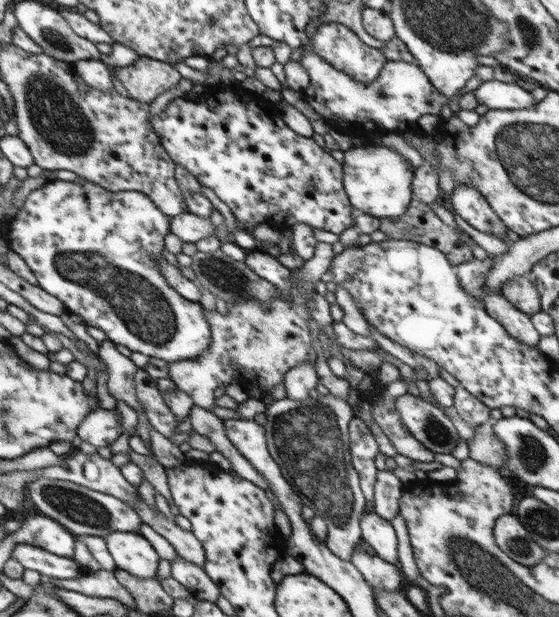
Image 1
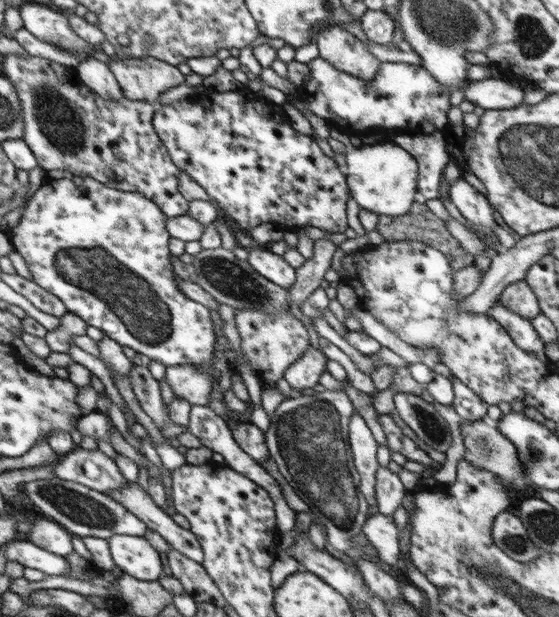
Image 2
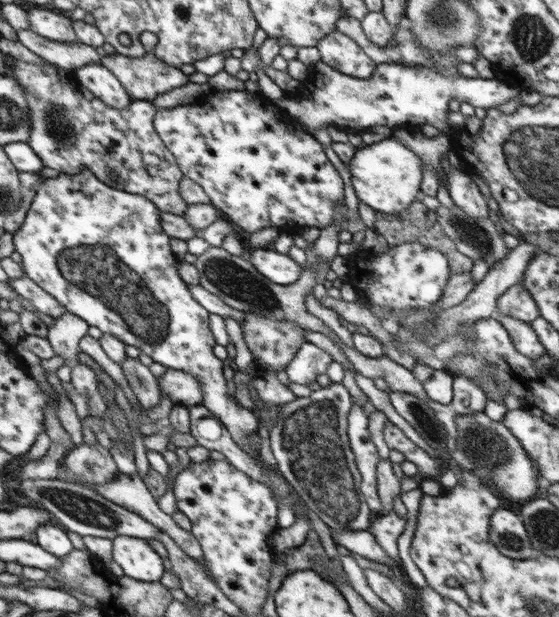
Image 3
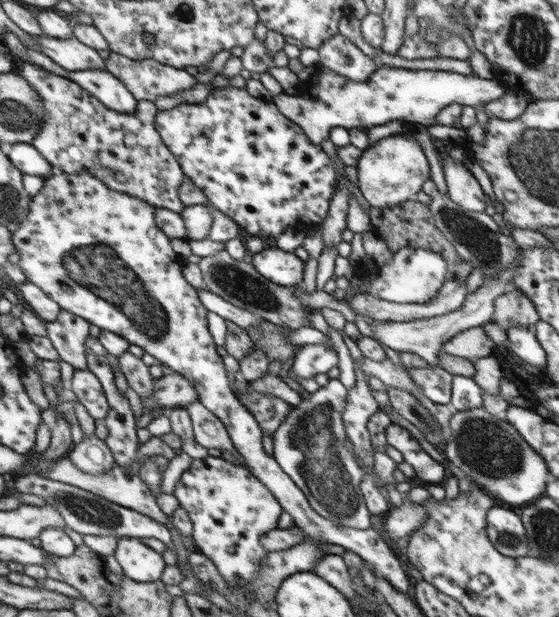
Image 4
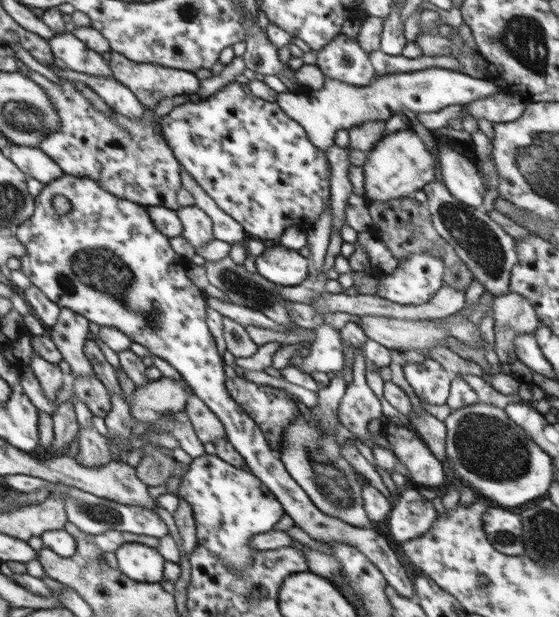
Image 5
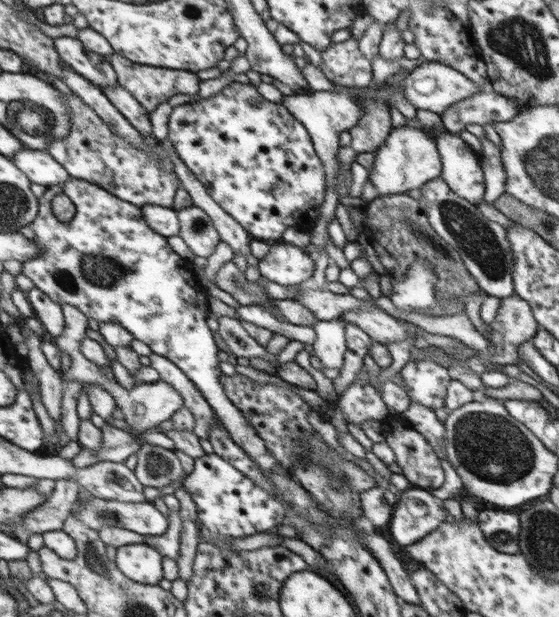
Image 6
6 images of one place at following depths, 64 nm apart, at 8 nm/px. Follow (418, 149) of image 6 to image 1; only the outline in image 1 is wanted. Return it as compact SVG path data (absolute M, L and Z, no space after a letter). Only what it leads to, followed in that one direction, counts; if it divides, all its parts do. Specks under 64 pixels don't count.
M365 144L347 150L343 163L344 192L353 208L358 208L376 218L402 216L413 202L412 181L415 175L413 164L398 151L380 146Z

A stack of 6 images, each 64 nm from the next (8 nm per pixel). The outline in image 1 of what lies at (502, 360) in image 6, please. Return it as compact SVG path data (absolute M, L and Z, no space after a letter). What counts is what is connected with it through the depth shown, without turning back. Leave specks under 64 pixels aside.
M528 275L517 276L501 286L504 298L518 310L532 315L541 311L539 292Z

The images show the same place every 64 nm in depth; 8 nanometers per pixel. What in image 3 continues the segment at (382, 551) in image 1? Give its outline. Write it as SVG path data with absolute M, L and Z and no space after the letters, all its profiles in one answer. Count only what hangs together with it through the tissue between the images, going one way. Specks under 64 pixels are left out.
M392 510L389 513L380 514L366 530L374 534L376 542L382 546L388 556L398 559L397 540L404 532L407 522L407 517L400 517Z

